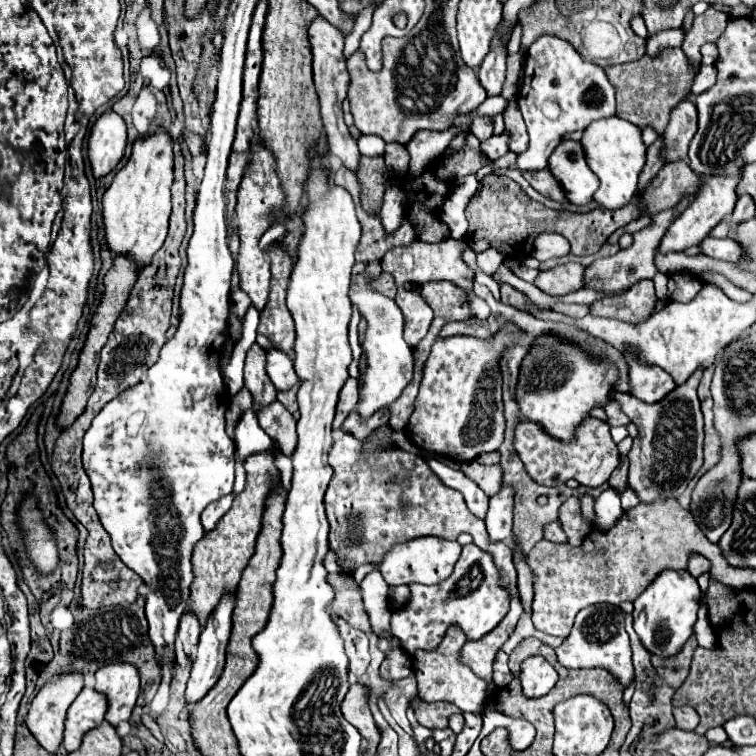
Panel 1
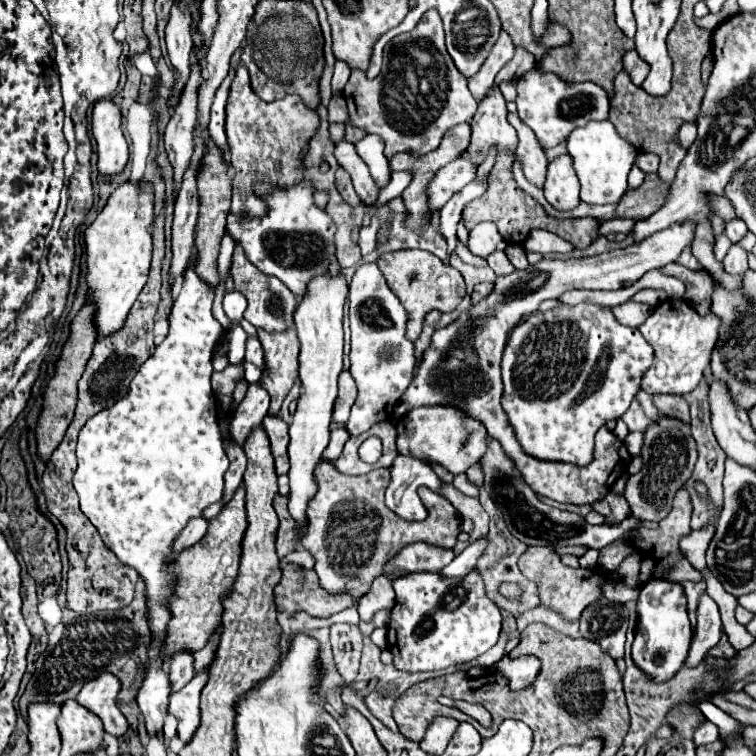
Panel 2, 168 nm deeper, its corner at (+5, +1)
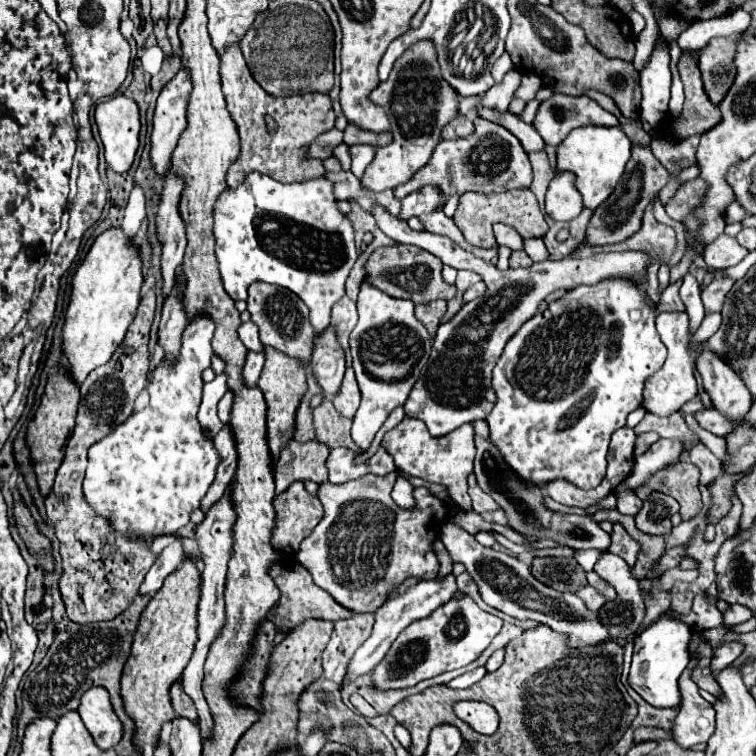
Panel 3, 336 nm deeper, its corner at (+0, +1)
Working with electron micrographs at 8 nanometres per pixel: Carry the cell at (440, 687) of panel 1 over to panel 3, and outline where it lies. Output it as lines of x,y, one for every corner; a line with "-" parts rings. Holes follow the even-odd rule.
460,700
454,704
454,712
460,720
468,722
480,734
494,734
500,724
498,712
486,704
474,700

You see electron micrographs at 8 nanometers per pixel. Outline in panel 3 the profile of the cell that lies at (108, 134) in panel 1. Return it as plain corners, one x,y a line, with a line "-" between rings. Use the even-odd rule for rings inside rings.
126,96
110,98
96,106
94,118
106,150
106,164
118,174
128,172
138,150
140,114
136,102

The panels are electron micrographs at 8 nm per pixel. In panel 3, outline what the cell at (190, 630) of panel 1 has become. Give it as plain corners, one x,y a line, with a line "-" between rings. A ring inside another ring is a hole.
176,680
176,682
172,684
172,688
170,688
170,698
172,698
172,708
176,710
176,716
184,716
184,718
198,720
194,702
186,696
186,692
184,692
180,680

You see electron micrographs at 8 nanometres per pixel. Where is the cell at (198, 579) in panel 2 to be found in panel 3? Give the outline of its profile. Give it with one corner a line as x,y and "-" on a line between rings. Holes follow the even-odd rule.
186,558
182,562
182,568
172,572
166,580
164,586
152,596
150,604
146,606
146,610
142,612
142,620
138,626
138,636
134,636
134,648
130,654
130,660
126,662
124,674
122,674
122,700
124,700
124,708
128,712
128,716
132,716
132,720
136,722
136,746
142,750
144,744
154,746
160,730
166,722
170,722
176,714
172,710
170,704
170,684
174,684
174,680
178,680
194,652
194,646
198,642
198,602
200,602
200,590
202,590
202,574
200,574
200,558

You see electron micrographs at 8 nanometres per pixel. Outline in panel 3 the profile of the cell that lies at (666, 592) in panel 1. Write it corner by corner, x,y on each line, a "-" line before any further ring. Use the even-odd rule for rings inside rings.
672,608
660,614
658,620
636,638
628,682
648,704
658,708
672,708
680,704
678,678
690,662
690,638
692,628
684,624
680,620
680,612

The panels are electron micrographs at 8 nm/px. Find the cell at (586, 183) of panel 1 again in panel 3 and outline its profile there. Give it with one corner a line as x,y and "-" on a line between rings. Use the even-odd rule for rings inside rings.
558,172
546,192
546,212
554,220
570,222
582,212
582,196
574,188
576,176
570,172

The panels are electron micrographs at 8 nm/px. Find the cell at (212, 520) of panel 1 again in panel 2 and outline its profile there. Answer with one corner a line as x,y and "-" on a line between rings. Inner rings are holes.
193,518
193,520
189,520
189,524
181,530
181,536
177,536
177,540
173,540
173,550
175,552
171,552
169,556
177,556
179,552
189,548
191,544
199,542
205,536
205,532
207,532
207,524
209,522
205,518

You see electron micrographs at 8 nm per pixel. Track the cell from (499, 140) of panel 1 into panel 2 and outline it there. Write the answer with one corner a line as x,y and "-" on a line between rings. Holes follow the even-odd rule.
461,154
457,160
439,168
433,180
427,184
427,206
429,212
439,210
453,194
467,186
475,178
475,170
469,156

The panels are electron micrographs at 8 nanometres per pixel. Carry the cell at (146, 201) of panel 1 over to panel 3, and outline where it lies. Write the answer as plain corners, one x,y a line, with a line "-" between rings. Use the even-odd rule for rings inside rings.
120,226
104,230
92,244
84,262
72,280
72,296
66,312
62,352
70,362
70,374
80,384
96,366
106,364
126,330
134,322
140,290
144,284
140,248
128,238

